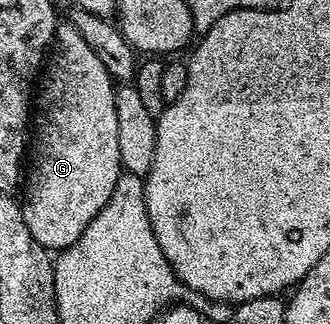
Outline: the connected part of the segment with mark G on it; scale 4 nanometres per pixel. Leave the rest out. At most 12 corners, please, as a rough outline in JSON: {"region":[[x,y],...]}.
{"region":[[72,23],[35,95],[23,221],[60,253],[123,173],[115,80]]}

